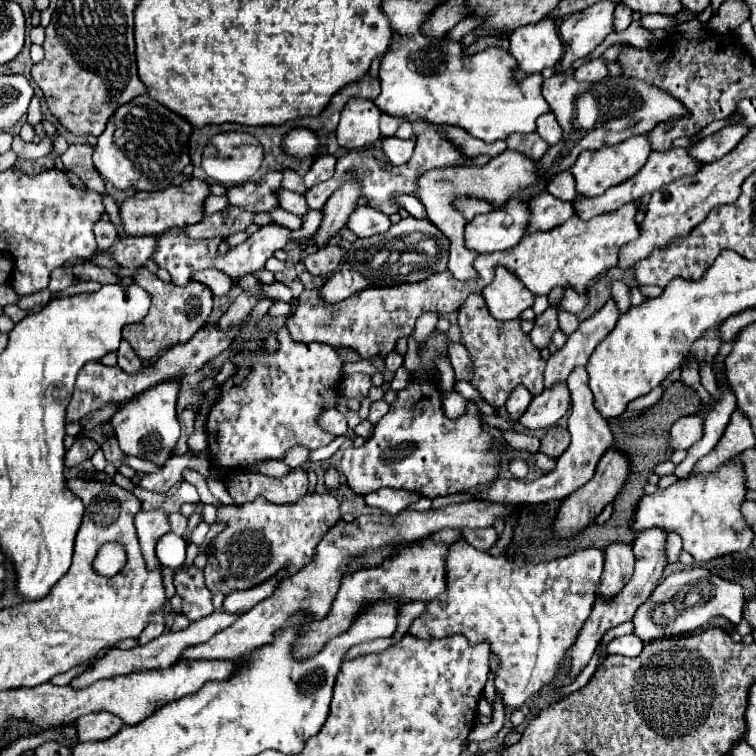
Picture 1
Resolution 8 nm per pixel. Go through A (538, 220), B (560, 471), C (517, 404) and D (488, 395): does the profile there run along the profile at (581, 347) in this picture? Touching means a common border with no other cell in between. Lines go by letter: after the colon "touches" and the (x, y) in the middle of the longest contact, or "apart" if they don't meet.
A: apart
B: touches (572, 370)
C: apart
D: touches (543, 375)

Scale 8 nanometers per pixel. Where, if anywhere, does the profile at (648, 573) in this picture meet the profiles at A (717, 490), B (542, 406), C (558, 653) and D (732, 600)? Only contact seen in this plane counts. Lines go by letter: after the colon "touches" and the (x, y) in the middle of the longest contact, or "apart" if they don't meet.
A: touches (656, 527)
B: apart
C: touches (580, 630)
D: touches (647, 597)

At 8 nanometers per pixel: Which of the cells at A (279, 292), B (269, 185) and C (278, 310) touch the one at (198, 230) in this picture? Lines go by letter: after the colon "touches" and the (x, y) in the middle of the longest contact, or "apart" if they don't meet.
A: apart
B: touches (243, 208)
C: apart

